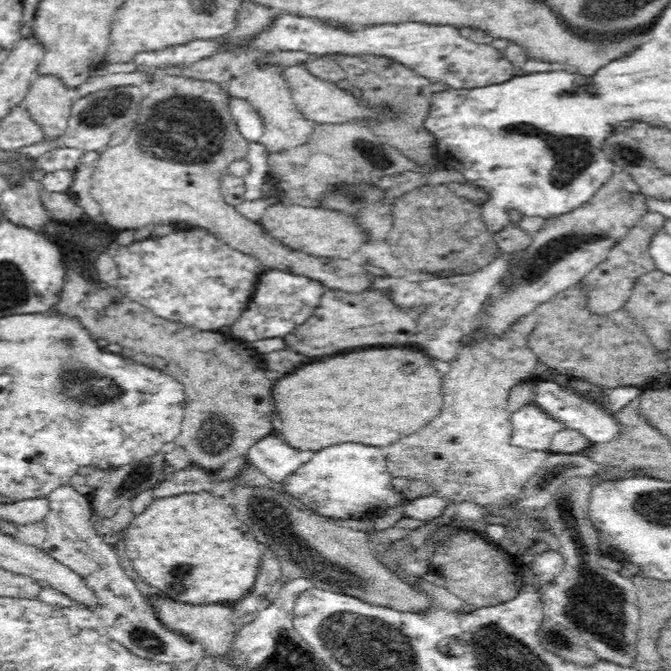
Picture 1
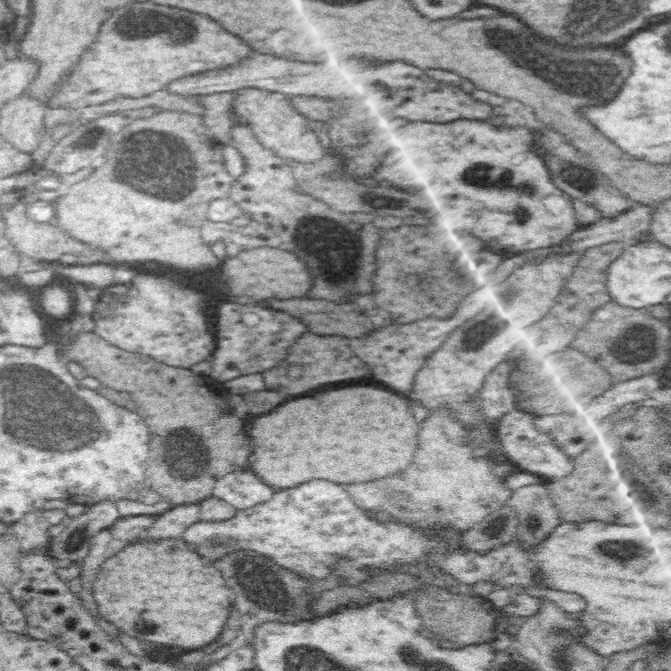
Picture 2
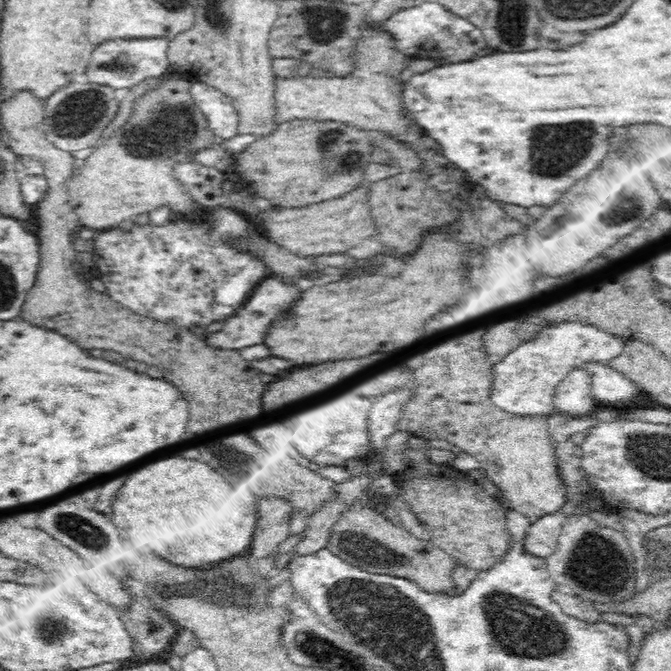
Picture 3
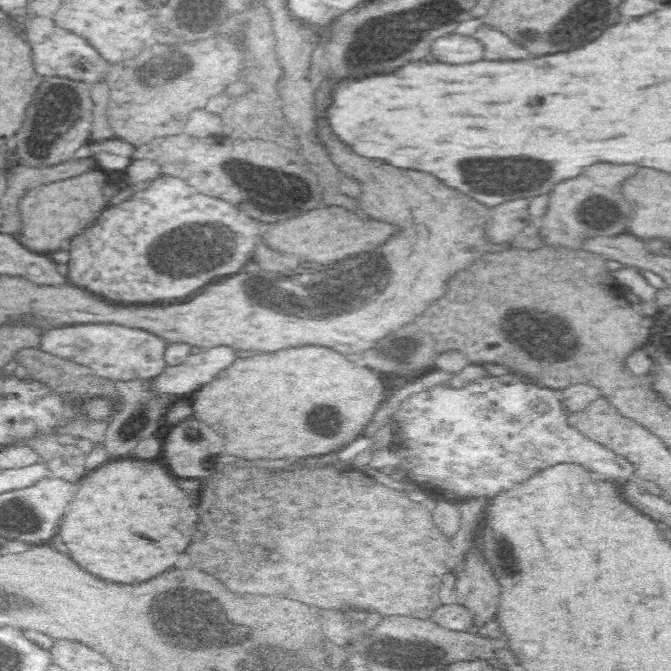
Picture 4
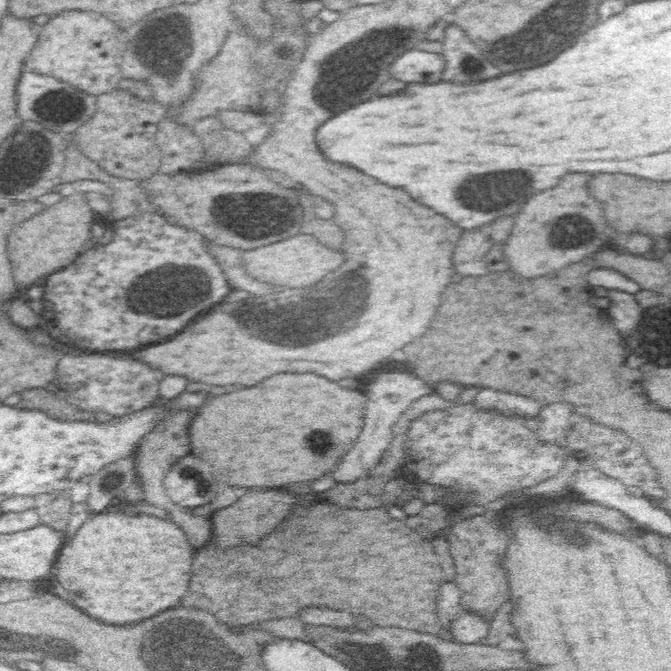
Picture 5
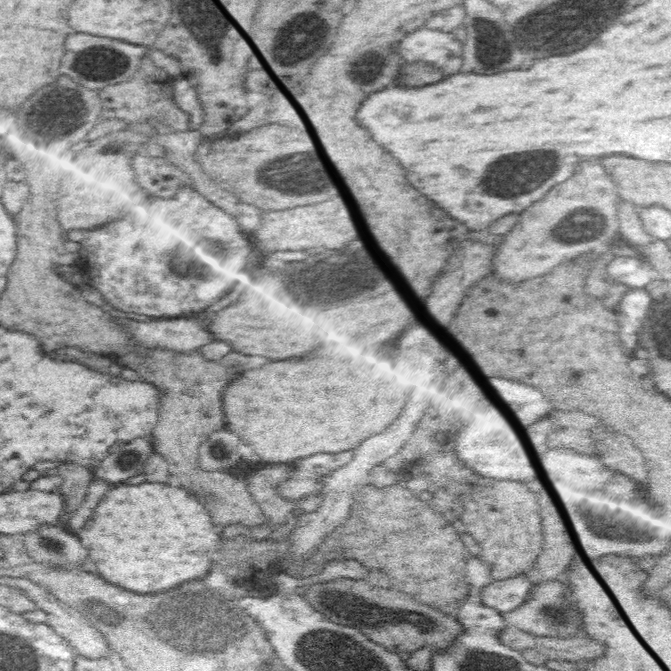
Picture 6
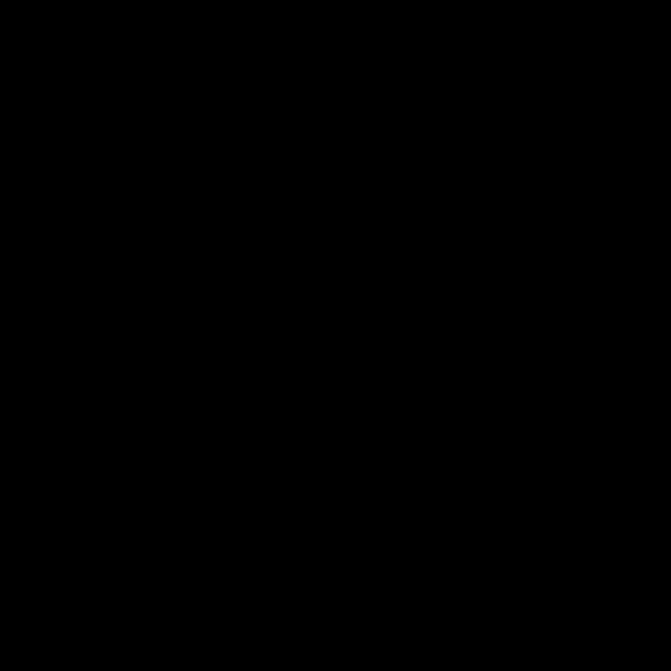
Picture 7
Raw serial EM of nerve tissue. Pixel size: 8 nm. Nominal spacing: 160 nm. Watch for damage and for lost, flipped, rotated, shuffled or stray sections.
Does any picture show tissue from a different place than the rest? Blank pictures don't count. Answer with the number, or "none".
none

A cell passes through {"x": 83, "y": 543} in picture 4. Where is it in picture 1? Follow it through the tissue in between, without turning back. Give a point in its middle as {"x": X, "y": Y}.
{"x": 193, "y": 548}

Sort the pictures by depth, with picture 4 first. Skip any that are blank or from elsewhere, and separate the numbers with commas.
4, 5, 6, 3, 1, 2

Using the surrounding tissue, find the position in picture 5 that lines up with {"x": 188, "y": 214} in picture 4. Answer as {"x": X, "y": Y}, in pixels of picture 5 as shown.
{"x": 163, "y": 248}

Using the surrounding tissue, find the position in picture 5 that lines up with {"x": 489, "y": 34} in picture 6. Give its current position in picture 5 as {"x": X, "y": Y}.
{"x": 464, "y": 51}

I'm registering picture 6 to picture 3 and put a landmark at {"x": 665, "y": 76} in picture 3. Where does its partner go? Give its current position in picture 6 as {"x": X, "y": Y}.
{"x": 639, "y": 102}

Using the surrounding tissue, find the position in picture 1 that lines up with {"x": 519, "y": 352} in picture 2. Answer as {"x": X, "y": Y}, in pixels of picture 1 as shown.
{"x": 551, "y": 311}

